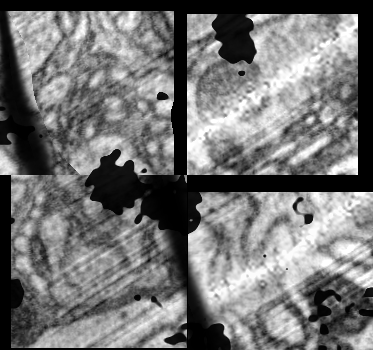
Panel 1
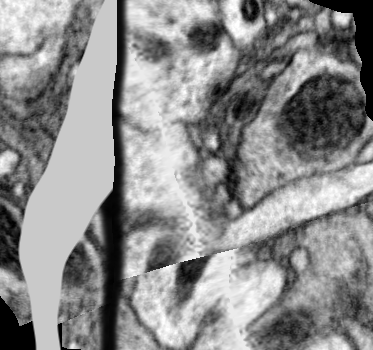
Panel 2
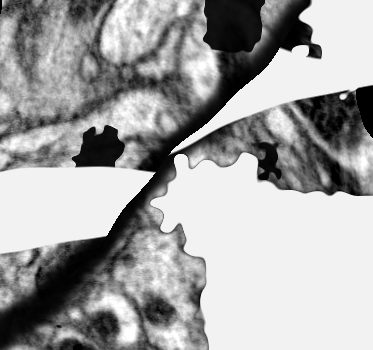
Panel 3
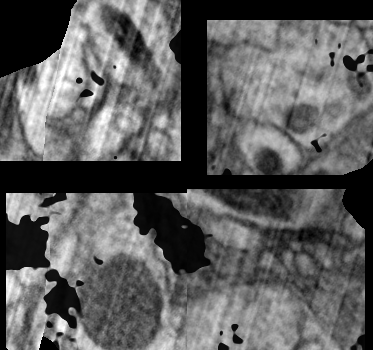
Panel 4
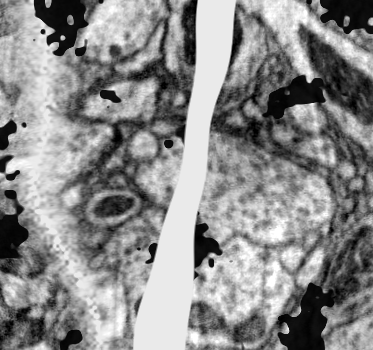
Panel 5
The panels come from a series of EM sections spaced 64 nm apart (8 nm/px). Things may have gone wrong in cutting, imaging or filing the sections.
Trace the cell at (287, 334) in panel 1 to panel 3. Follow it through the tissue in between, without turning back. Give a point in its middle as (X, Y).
(277, 119)

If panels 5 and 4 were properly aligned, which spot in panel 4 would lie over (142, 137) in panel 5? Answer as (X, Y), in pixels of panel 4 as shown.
(152, 138)

